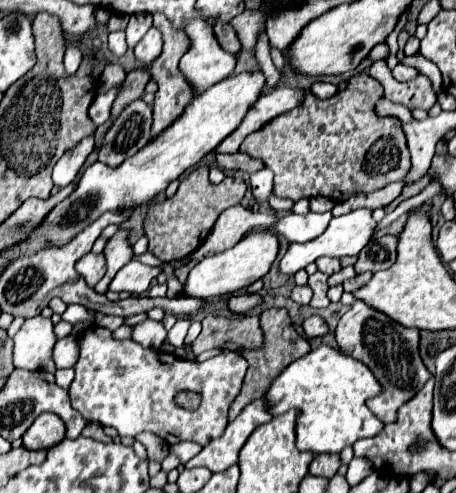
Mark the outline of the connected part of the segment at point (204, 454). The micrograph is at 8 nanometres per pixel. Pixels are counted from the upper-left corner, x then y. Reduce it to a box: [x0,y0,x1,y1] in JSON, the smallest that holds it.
[184,400,272,474]

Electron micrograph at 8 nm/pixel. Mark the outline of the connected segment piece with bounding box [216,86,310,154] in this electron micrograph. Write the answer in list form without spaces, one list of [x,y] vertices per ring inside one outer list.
[[[278,86],[272,92],[268,90],[264,96],[260,96],[260,100],[252,106],[252,112],[248,112],[248,116],[244,118],[244,122],[240,124],[240,128],[236,132],[232,132],[232,136],[228,136],[220,148],[216,148],[216,152],[226,152],[226,154],[234,154],[238,152],[240,144],[244,142],[244,138],[256,130],[260,130],[260,126],[284,112],[288,112],[290,108],[296,108],[304,102],[304,90],[310,88],[290,88],[290,86]]]

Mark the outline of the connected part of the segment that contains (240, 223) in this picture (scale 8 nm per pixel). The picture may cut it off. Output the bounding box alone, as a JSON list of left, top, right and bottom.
[190,204,278,262]

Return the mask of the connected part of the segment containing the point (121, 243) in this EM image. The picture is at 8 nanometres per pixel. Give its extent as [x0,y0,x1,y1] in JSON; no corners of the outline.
[96,230,134,294]

